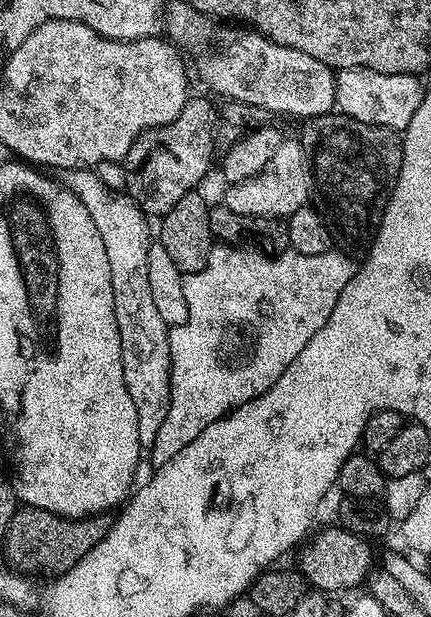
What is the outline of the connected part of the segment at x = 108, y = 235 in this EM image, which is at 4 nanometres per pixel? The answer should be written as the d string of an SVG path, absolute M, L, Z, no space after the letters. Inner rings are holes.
M94 168L73 169L66 174L65 184L85 208L97 226L97 232L105 242L105 255L109 255L109 275L113 279L113 307L117 315L117 327L121 331L121 363L125 375L125 387L129 387L129 396L133 398L133 407L137 407L137 439L140 446L149 447L161 435L161 423L169 415L171 398L171 348L169 347L169 326L161 315L157 315L157 306L153 303L153 294L149 291L149 263L147 262L147 224L149 218L139 204L126 192L116 191L102 182Z

